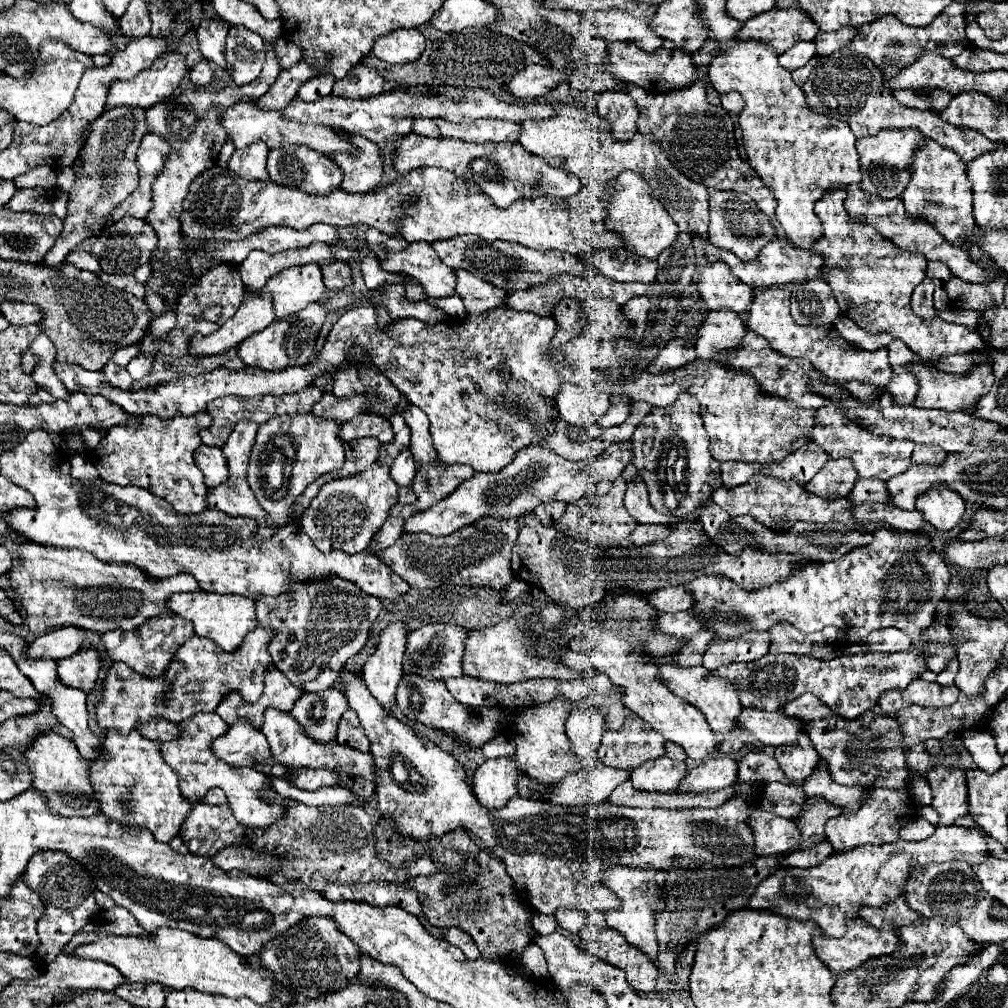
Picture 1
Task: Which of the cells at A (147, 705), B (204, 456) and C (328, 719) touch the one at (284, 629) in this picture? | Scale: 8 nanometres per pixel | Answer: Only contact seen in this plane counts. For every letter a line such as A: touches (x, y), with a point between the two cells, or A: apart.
A: touches (270, 642)
B: apart
C: touches (317, 692)

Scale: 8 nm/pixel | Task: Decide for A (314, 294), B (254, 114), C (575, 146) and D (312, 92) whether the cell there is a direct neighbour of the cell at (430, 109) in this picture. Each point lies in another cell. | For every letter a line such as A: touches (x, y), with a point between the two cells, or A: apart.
A: apart
B: touches (304, 123)
C: touches (543, 119)
D: touches (314, 100)

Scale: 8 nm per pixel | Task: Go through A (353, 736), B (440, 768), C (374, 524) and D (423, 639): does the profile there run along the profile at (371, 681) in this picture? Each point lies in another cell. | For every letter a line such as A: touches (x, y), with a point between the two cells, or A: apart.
A: apart
B: touches (374, 697)
C: apart
D: touches (404, 655)

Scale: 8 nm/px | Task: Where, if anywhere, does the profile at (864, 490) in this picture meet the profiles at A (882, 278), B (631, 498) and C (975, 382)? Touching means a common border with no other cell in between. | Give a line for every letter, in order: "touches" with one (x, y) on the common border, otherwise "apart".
A: apart
B: apart
C: apart

